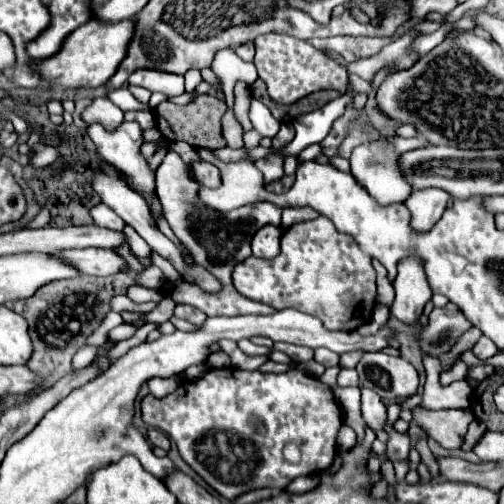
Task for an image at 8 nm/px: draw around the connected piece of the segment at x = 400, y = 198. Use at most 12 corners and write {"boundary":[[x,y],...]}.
{"boundary":[[386,138],[356,146],[350,172],[382,206],[412,194]]}

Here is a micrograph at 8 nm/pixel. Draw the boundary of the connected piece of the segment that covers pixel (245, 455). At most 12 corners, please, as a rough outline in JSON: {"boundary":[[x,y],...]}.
{"boundary":[[210,368],[142,418],[228,500],[334,460],[332,388]]}

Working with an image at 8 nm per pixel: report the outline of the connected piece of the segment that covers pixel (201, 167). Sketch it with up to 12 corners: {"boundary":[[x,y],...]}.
{"boundary":[[200,160],[190,162],[196,180],[202,186],[218,186],[216,166]]}

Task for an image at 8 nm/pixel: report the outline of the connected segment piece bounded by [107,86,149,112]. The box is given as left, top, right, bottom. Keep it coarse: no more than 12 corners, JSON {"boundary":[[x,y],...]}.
{"boundary":[[122,87],[107,94],[123,112],[149,110]]}

